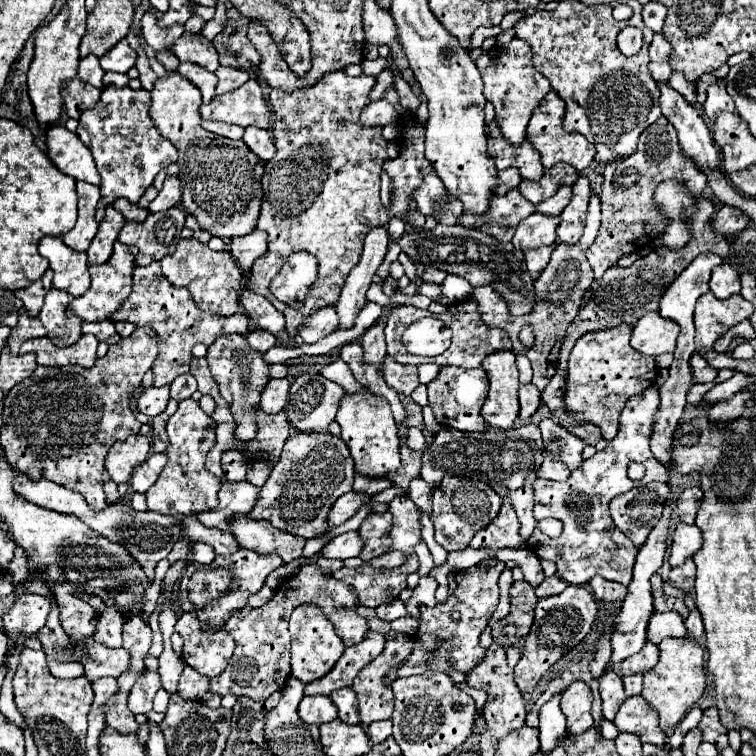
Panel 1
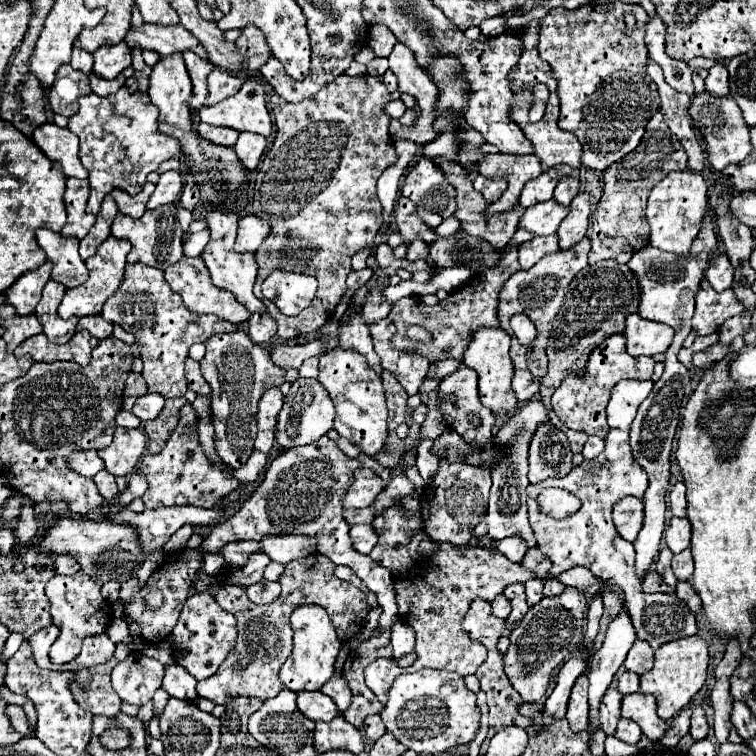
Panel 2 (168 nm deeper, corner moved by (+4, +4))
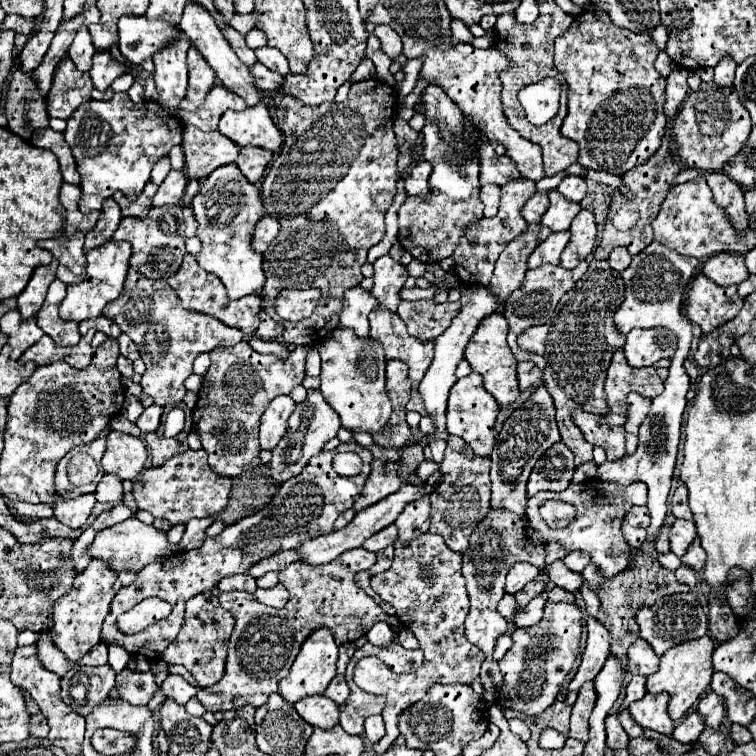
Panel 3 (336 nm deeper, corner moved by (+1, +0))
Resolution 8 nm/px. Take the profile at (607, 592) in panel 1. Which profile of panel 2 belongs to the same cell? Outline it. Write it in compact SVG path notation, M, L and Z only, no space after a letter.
M572 567L572 569L566 569L564 573L560 573L556 577L560 583L568 585L568 587L576 587L578 591L582 593L588 593L588 595L598 595L600 589L604 587L604 583L594 577L586 567Z

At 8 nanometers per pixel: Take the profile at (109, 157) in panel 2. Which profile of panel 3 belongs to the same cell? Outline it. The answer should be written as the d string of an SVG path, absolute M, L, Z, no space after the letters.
M115 93L111 101L89 101L85 107L79 107L69 119L67 119L67 129L65 129L65 139L73 149L73 157L77 161L77 169L81 173L81 201L79 201L79 209L81 213L91 213L91 211L99 211L101 203L111 197L115 191L125 193L127 199L135 201L137 195L143 191L145 183L151 177L151 169L153 165L161 159L167 157L171 147L181 145L183 141L183 127L179 123L177 117L161 117L161 113L157 109L147 107L139 107L135 105L127 93Z

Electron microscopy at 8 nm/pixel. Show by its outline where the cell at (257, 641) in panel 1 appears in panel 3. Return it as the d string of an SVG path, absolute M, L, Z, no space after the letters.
M359 547L339 555L327 565L307 565L291 563L279 571L279 581L289 591L289 601L283 609L273 609L259 603L247 591L221 591L221 605L235 617L235 629L229 639L227 669L219 683L203 687L197 691L197 699L211 713L239 709L243 705L261 707L269 701L269 695L275 693L279 681L289 675L289 669L301 649L301 643L309 637L313 629L325 625L331 629L337 645L353 643L365 635L373 623L389 621L389 615L353 583L353 577L359 571L371 569L375 563L375 553Z

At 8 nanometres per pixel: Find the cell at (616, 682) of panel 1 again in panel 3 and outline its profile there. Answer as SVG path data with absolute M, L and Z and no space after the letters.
M611 713L605 719L605 729L607 729L607 747L609 749L619 749L619 747L627 747L629 737L623 731L623 727L619 725L619 713Z

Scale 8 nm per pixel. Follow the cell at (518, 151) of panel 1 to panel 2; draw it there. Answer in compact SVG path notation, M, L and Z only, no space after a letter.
M494 153L494 155L486 155L480 163L480 175L484 177L504 177L508 181L506 191L502 193L502 197L488 205L488 209L484 211L484 215L496 215L496 213L504 213L504 211L512 211L518 205L518 195L522 191L522 187L536 179L540 175L540 159L536 155L524 155L524 157L516 157L516 155L502 155L502 153Z

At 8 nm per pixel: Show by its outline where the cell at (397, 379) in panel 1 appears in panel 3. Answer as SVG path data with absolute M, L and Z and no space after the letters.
M377 307L377 309L371 311L371 315L369 315L369 325L371 325L371 337L373 337L379 345L383 345L383 349L385 349L385 359L387 359L387 361L399 359L399 361L403 361L403 363L409 367L409 377L411 377L413 389L411 389L411 399L409 399L409 403L407 403L407 409L409 409L409 411L417 411L417 413L421 413L421 415L427 415L427 413L425 413L425 407L423 407L423 399L421 399L417 387L419 387L419 383L423 381L423 377L425 377L425 373L427 373L429 365L431 365L431 359L433 359L433 343L429 343L429 341L419 341L419 339L411 337L411 335L407 333L407 329L405 329L403 319L401 319L397 313L391 313L391 311L381 309L381 307Z

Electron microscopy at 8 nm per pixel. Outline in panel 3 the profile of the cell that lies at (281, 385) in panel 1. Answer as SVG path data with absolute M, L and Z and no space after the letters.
M279 395L275 397L275 401L269 403L265 413L261 415L261 427L259 427L261 449L273 449L279 443L279 439L287 431L287 419L293 409L295 401L289 395Z

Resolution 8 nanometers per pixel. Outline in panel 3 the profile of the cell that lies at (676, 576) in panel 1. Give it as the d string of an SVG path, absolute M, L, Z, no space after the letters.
M695 539L695 541L689 545L689 549L687 549L687 553L681 557L681 561L683 561L685 567L693 569L695 573L699 573L699 571L703 569L703 565L705 565L705 553L703 553L703 549L701 549L701 545L699 545L699 539Z

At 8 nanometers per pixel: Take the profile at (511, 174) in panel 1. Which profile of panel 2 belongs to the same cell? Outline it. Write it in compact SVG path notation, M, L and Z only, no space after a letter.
M478 175L474 179L474 189L484 195L486 203L494 203L494 201L500 199L500 193L504 191L504 181L500 181L500 179L488 179L484 175Z

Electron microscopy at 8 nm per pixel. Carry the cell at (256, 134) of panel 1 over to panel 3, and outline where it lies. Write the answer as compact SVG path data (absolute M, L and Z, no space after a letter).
M243 147L239 151L239 159L237 159L237 167L241 169L241 173L251 181L257 183L267 167L267 163L271 161L273 153L267 149L259 149L259 147Z

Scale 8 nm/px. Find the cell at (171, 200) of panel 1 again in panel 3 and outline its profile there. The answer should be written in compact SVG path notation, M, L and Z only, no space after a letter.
M169 171L165 181L159 185L159 191L153 197L153 207L161 205L179 205L187 187L187 177L181 171Z

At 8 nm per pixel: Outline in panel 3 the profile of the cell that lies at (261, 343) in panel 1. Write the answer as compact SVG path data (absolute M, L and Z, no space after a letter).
M265 311L259 313L259 319L261 319L261 325L255 331L255 335L259 339L263 339L263 341L275 341L275 339L279 341L281 335L283 335L283 325L277 323L277 321L273 321Z

